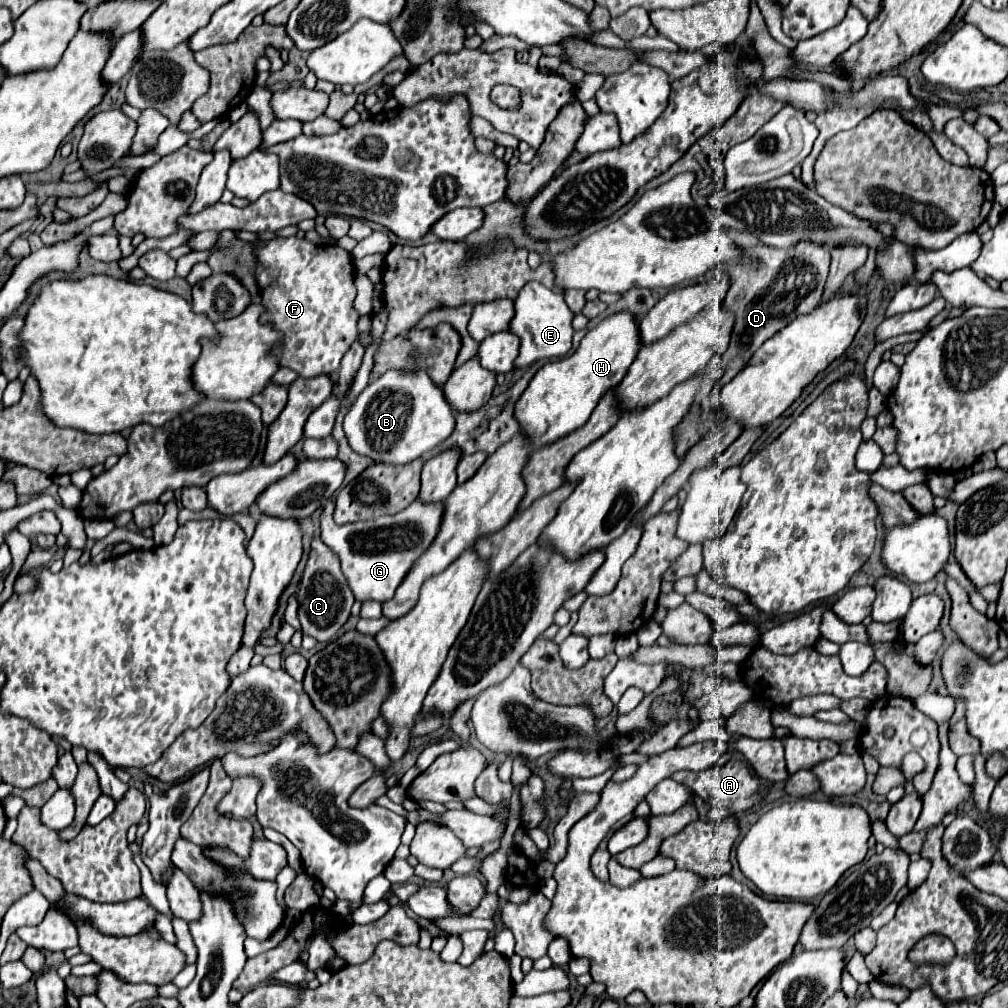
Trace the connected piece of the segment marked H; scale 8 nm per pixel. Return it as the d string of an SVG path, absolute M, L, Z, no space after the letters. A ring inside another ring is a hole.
M626 310L604 318L596 328L588 330L578 350L568 358L544 364L516 404L520 428L532 440L534 448L550 444L580 428L590 418L596 402L622 382L640 346L638 320Z

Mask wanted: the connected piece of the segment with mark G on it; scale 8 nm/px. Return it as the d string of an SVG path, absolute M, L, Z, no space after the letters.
M332 500L324 502L322 506L320 538L340 558L342 572L346 574L356 600L360 602L388 602L394 598L394 592L404 582L410 566L414 566L420 554L424 554L424 550L434 542L444 516L444 502L426 504L422 500L414 500L398 514L380 516L370 522L338 526L333 519L334 507Z

